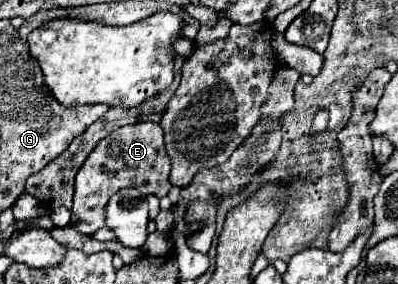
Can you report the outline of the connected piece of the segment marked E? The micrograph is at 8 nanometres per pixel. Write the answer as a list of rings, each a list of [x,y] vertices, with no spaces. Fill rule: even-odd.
[[[136,123],[112,131],[94,147],[76,175],[76,193],[70,221],[72,227],[76,227],[76,231],[84,235],[94,235],[98,229],[102,229],[104,207],[108,199],[124,187],[136,187],[140,193],[156,195],[158,199],[166,197],[172,187],[168,183],[168,175],[170,159],[166,155],[164,137],[158,123]]]

